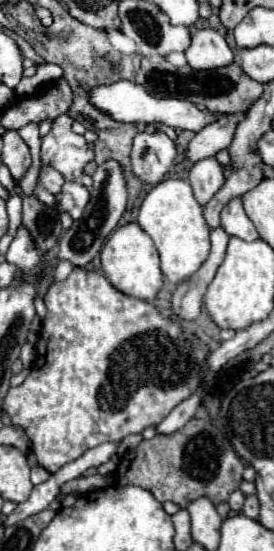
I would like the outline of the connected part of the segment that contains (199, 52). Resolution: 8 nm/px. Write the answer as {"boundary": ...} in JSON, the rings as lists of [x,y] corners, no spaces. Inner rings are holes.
{"boundary":[[[197,29],[191,33],[191,45],[185,51],[187,63],[193,69],[211,69],[233,63],[235,53],[215,29]]]}

